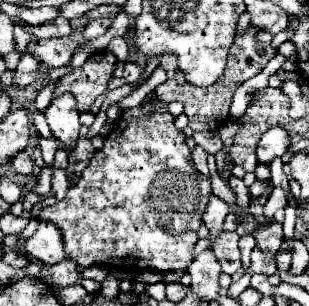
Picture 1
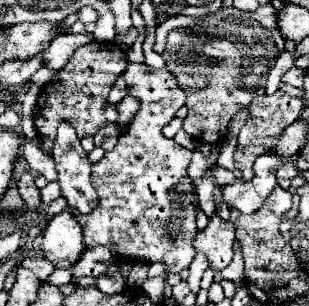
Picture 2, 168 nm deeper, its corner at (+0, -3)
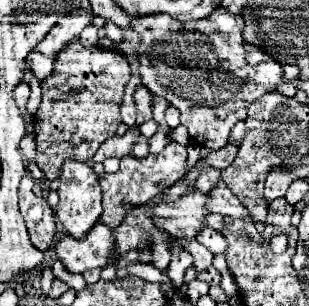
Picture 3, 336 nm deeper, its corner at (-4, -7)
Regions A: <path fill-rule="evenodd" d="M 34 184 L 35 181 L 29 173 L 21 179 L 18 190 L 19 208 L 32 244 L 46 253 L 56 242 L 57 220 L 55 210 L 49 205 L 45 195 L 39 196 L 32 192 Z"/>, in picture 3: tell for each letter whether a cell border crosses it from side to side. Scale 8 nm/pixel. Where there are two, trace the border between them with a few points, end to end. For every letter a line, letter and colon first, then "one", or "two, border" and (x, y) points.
A: one

